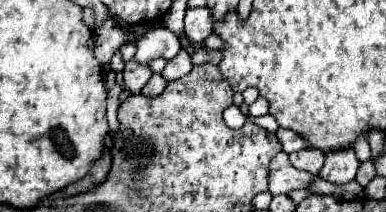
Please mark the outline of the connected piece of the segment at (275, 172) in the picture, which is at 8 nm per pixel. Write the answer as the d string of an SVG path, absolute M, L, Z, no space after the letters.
M279 152L269 166L269 192L271 194L289 194L291 190L303 190L315 182L317 176L301 172L289 164L285 152Z

